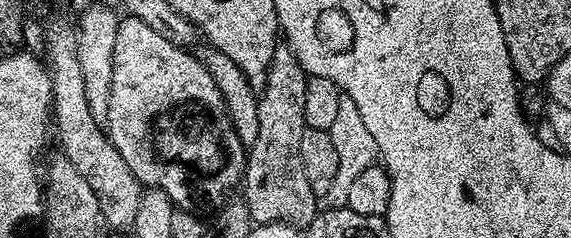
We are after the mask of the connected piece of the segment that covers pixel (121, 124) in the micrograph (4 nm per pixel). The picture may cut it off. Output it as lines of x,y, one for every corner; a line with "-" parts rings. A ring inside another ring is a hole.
125,16
118,27
118,35
114,35
114,79
112,80
112,94
110,95
110,111
106,122
108,138
114,143
118,155
126,159
126,167
140,180
141,186
148,189
161,189
173,206
180,211
201,211
223,206
229,200
232,188
239,186
244,179
244,162
246,160
246,147
242,139
238,139
238,131
234,131
230,115
226,111
226,103
206,67
195,56
191,57
187,48
170,43
170,39
162,39
154,27
146,27
142,19

